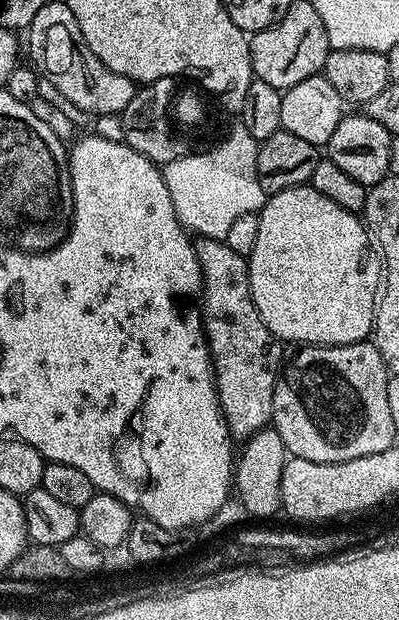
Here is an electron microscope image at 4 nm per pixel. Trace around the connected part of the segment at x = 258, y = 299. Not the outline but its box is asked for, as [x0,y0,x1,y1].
[247,186,383,346]

